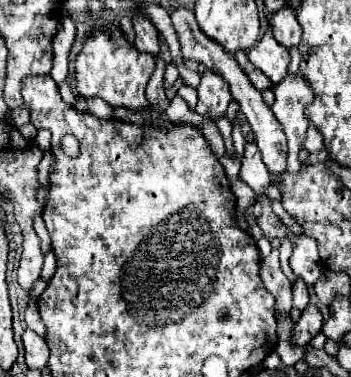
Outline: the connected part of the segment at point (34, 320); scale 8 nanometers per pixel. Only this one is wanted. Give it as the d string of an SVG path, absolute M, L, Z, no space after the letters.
M30 303L25 312L25 322L27 327L34 330L39 336L46 336L46 327L41 319L36 303Z

